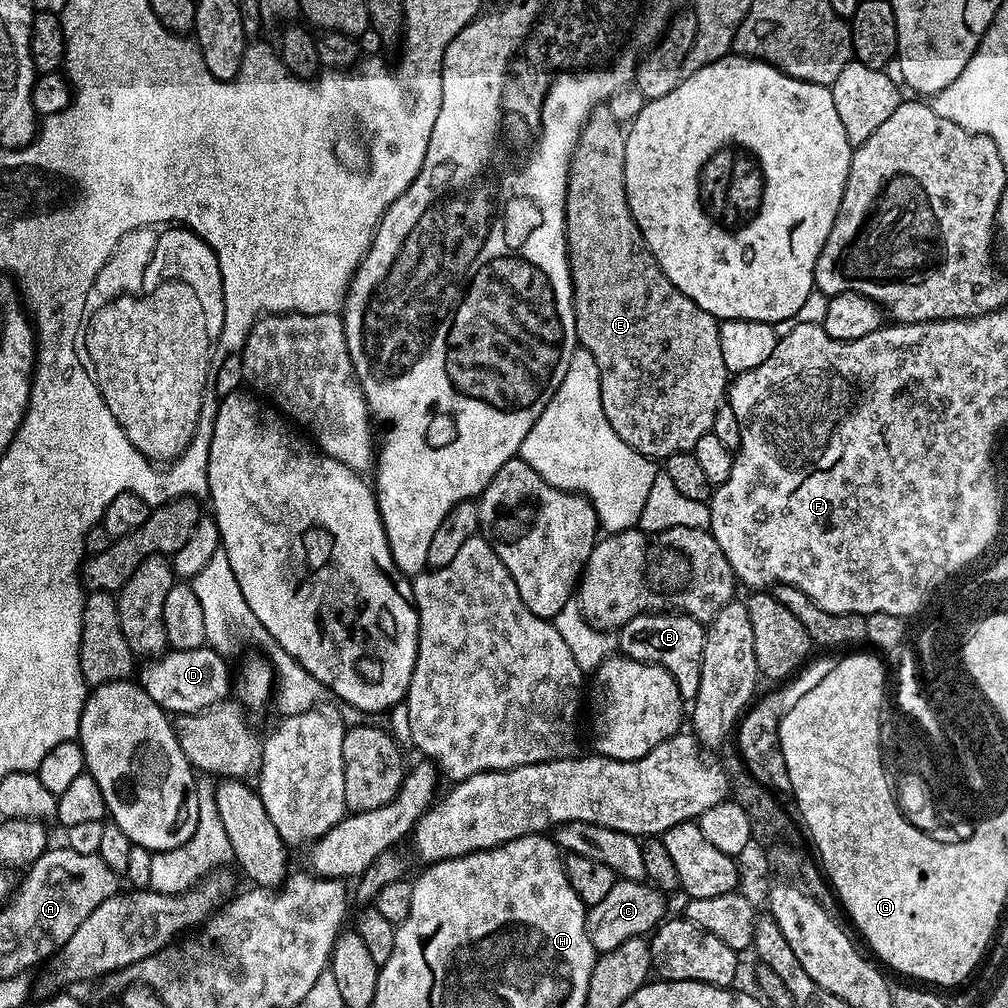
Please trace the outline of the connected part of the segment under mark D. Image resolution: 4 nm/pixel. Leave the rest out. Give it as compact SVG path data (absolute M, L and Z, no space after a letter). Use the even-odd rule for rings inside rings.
M211 646L195 648L194 650L178 650L177 648L165 651L163 656L149 659L141 663L138 668L138 683L158 706L169 714L194 714L214 706L220 700L229 699L230 689L234 680L228 676L228 664L223 655Z

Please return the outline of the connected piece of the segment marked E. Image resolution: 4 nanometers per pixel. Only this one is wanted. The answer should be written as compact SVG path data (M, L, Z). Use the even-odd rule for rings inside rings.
M607 103L597 104L584 123L584 129L580 131L580 137L568 162L568 181L564 198L564 233L568 243L568 269L572 275L572 305L579 347L590 350L590 354L594 354L594 362L598 362L602 410L606 414L606 422L610 422L614 434L618 434L618 438L622 438L622 442L626 442L626 446L630 446L638 454L649 458L663 458L670 454L690 452L698 442L698 438L702 438L702 434L711 432L714 414L718 406L726 400L726 393L730 387L730 373L722 358L720 325L716 317L702 310L702 306L698 306L689 296L682 294L682 290L678 290L678 286L674 286L674 282L666 278L662 266L658 266L654 254L646 246L634 222L624 190L625 135L625 129L614 118L614 114L610 114Z

